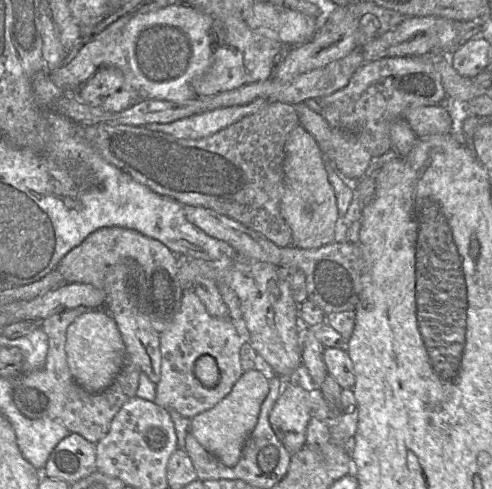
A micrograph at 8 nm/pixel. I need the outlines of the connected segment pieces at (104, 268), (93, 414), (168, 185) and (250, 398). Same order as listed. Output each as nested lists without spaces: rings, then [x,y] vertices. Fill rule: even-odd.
[[[116,226],[100,228],[89,234],[79,245],[71,249],[58,263],[56,270],[62,274],[65,283],[91,284],[103,290],[107,271],[123,259],[133,259],[142,267],[145,274],[148,314],[153,328],[157,333],[161,334],[167,329],[177,313],[183,290],[177,278],[178,256],[158,240],[142,235],[133,229]]]
[[[77,307],[67,309],[62,312],[51,315],[40,321],[40,326],[48,337],[48,353],[45,364],[42,368],[36,370],[27,370],[12,381],[13,400],[19,411],[30,419],[50,418],[61,422],[70,433],[76,433],[84,437],[93,444],[97,444],[108,433],[111,422],[120,408],[131,398],[136,396],[140,368],[131,361],[129,357],[126,360],[115,377],[114,381],[103,391],[99,393],[89,393],[79,386],[73,379],[65,354],[66,331],[68,326],[81,314],[88,310],[97,310],[93,308]]]
[[[269,102],[257,112],[200,139],[181,139],[146,126],[85,126],[85,138],[101,157],[136,182],[182,205],[214,210],[255,230],[278,246],[292,245],[291,229],[281,214],[286,140],[300,124],[292,104]]]
[[[257,369],[244,371],[231,391],[213,408],[191,419],[189,432],[211,454],[228,467],[235,466],[243,447],[255,428],[260,408],[269,392],[269,380]]]

